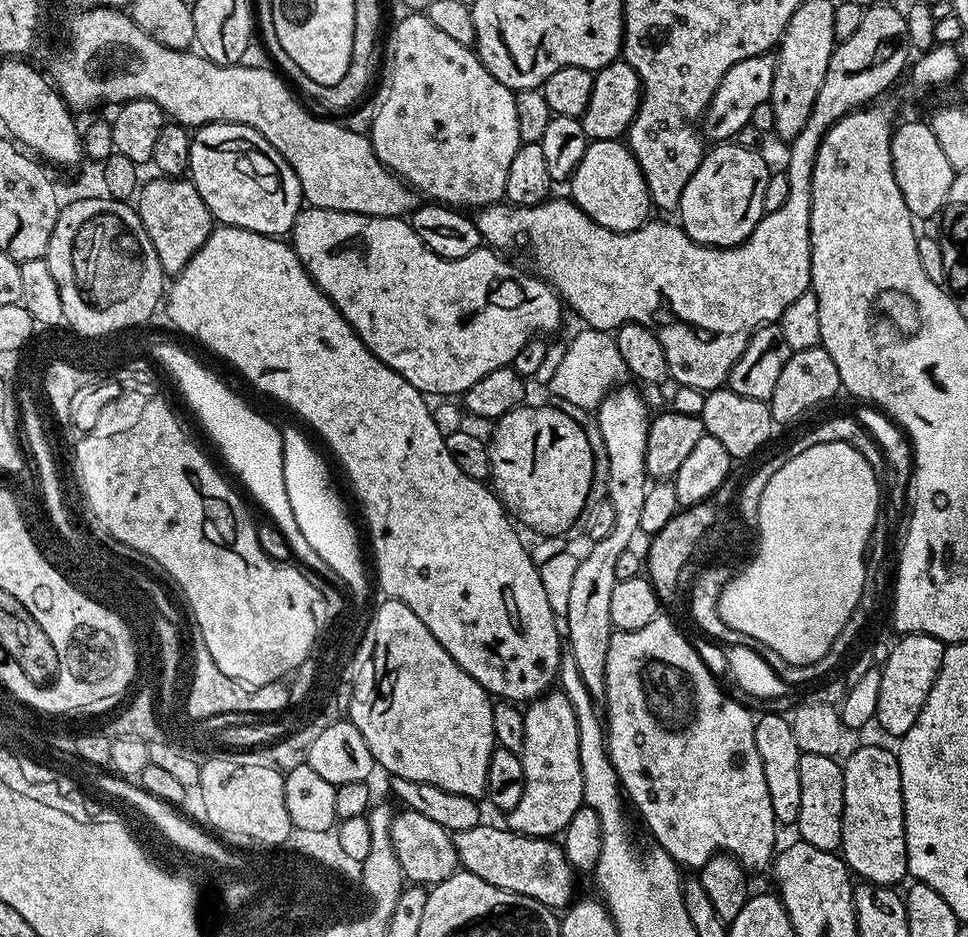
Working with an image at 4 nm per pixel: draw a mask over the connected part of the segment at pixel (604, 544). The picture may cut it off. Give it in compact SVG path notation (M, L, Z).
M624 387L613 388L594 412L598 439L606 444L609 458L608 498L614 508L614 526L604 538L591 545L592 549L584 557L579 557L574 578L570 578L566 614L562 617L567 651L578 665L586 690L590 690L594 698L603 697L606 690L606 653L614 631L610 618L610 598L617 582L614 566L618 566L618 557L633 547L632 539L640 532L642 502L646 502L650 487L646 466L650 413L643 398L634 389Z

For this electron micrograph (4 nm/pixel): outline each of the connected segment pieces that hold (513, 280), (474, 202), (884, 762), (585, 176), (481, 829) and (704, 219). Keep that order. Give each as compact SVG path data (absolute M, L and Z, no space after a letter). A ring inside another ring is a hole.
M308 206L300 211L294 222L290 233L290 243L298 254L298 258L308 269L308 273L312 275L312 281L324 291L330 298L330 302L334 302L336 309L344 315L346 322L350 322L350 326L362 338L364 345L383 364L390 366L390 370L394 370L402 378L406 378L406 382L410 382L410 386L414 386L425 394L433 392L436 398L452 398L456 396L455 392L463 394L470 386L474 386L474 382L478 382L478 378L486 378L486 374L490 374L494 370L509 367L514 354L518 354L518 350L522 350L522 346L526 346L528 340L539 337L541 334L548 334L544 332L552 332L560 324L562 301L547 280L531 271L529 271L530 273L523 272L518 265L503 260L500 257L503 255L499 251L487 246L481 246L474 254L466 254L466 258L457 260L442 258L431 252L422 242L422 238L418 238L418 234L414 234L411 223L407 219L399 216L367 216L366 214Z
M404 14L396 24L392 32L392 77L388 80L388 93L372 120L372 132L370 139L374 146L374 154L382 161L390 171L396 173L405 184L411 186L421 197L429 201L446 204L457 210L479 210L487 204L498 204L504 200L506 190L506 173L510 171L510 161L514 154L518 154L522 143L518 134L518 110L516 109L516 92L511 88L502 86L498 78L494 78L486 70L486 66L480 61L472 48L462 46L462 42L454 42L443 30L438 30L434 22L430 22L424 14Z
M864 744L856 748L848 756L848 761L843 761L844 769L844 809L842 810L842 838L840 839L839 851L842 859L848 866L848 871L855 874L861 881L877 886L896 886L900 879L908 876L908 859L906 858L906 830L904 829L904 799L902 798L902 774L896 761L895 751L890 747L883 748L880 744Z
M593 140L570 181L570 199L594 222L615 232L632 232L649 219L648 187L638 162L632 157L627 143L620 140Z
M482 822L470 830L451 833L459 867L482 878L482 882L490 882L490 886L526 894L526 898L534 898L534 902L542 902L553 910L567 909L573 899L574 869L563 847L552 838L521 836L517 831L505 828Z
M720 142L705 151L698 170L694 170L690 182L686 182L686 190L682 190L678 209L678 223L695 244L705 244L708 248L733 248L756 229L764 217L766 182L770 175L770 167L758 153L756 148L735 142Z

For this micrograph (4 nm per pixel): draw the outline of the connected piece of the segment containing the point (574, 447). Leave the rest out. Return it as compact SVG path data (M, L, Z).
M528 407L510 410L495 421L493 438L487 443L492 463L490 484L500 497L501 504L517 521L520 519L526 527L544 536L560 536L571 528L573 530L581 519L581 512L591 492L592 480L595 478L595 458L590 448L590 436L578 422L574 422L574 418L570 418L570 414L564 414L558 408Z

